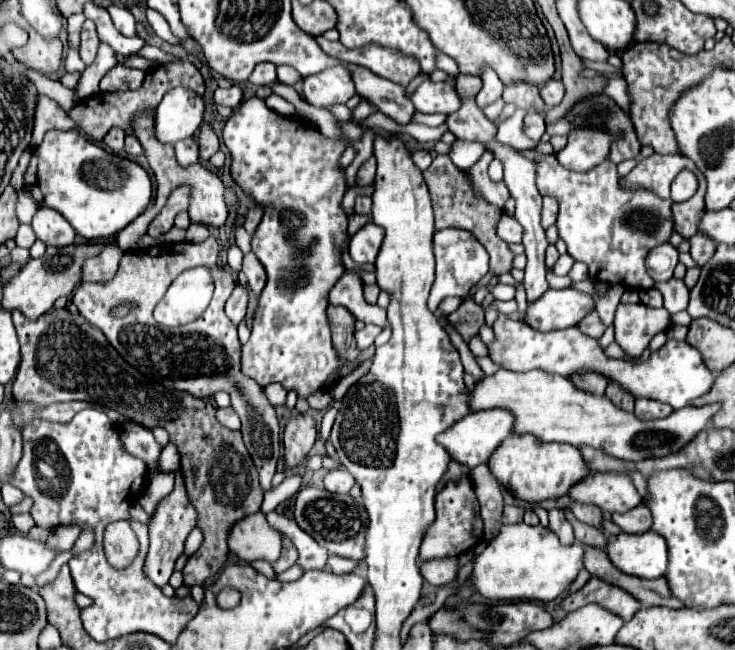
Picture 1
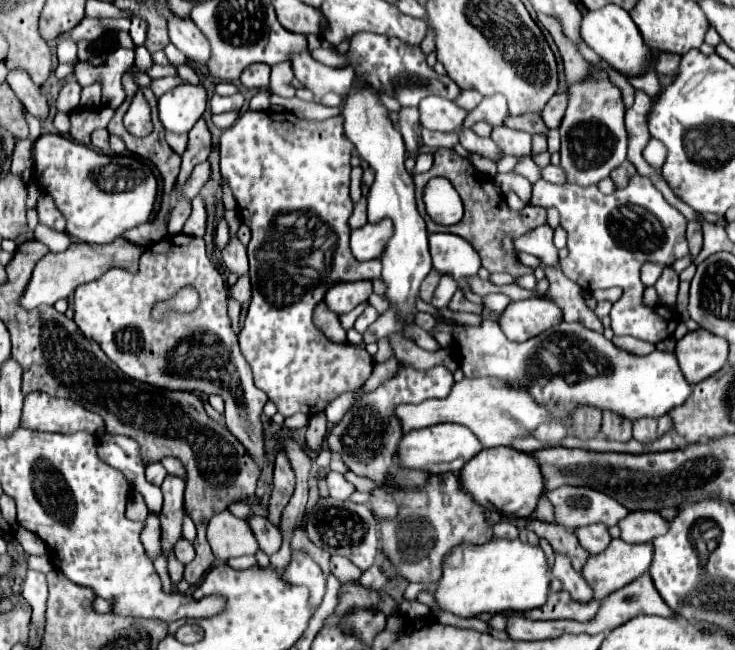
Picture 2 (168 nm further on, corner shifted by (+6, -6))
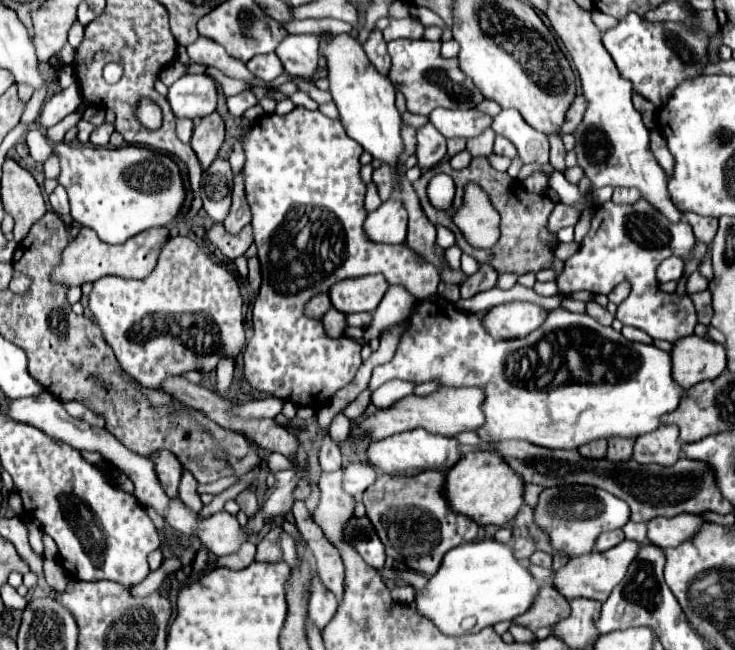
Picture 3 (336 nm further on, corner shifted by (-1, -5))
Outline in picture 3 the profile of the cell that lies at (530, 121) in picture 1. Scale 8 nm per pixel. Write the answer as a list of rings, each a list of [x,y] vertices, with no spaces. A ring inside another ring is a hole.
[[[495,137],[495,147],[493,147],[493,153],[495,155],[507,155],[507,157],[517,157],[517,151],[515,151],[515,147],[511,145],[511,141],[507,141],[507,139],[503,139],[503,137]]]

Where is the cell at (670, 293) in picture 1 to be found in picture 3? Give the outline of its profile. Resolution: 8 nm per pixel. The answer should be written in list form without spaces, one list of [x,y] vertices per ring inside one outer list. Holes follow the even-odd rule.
[[[675,255],[671,259],[665,259],[657,267],[657,279],[661,283],[665,283],[665,281],[677,281],[677,279],[681,279],[681,275],[683,275],[683,261],[679,257],[675,257]]]

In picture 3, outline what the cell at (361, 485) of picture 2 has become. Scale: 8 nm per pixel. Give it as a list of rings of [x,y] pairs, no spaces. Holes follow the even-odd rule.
[[[423,471],[415,477],[393,477],[379,473],[377,481],[363,493],[363,505],[389,557],[401,561],[411,571],[431,577],[443,555],[463,543],[477,539],[477,523],[463,515],[455,515],[443,497],[443,471]]]

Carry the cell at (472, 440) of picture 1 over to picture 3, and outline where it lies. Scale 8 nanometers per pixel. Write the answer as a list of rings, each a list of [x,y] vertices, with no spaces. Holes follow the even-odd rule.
[[[413,429],[399,435],[391,435],[377,443],[369,443],[369,447],[365,449],[365,455],[367,455],[367,463],[371,463],[373,467],[381,469],[387,475],[415,475],[425,469],[449,471],[461,457],[457,445],[459,443],[453,437],[433,435],[425,429]]]

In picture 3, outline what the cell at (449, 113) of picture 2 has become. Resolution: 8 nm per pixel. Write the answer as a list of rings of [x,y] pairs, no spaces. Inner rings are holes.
[[[439,107],[429,115],[429,121],[447,139],[455,139],[455,137],[457,139],[473,139],[475,135],[479,135],[491,127],[491,117],[477,109],[461,111],[461,109]]]

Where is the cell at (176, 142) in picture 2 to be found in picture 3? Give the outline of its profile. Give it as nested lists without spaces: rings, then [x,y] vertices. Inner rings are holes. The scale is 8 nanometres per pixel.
[[[177,119],[177,135],[183,139],[183,143],[189,143],[193,133],[193,121],[191,119]]]

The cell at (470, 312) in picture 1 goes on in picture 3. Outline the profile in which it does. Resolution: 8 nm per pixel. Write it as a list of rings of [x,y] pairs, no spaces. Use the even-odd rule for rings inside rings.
[[[479,263],[479,271],[467,277],[467,281],[461,285],[461,297],[469,299],[481,291],[487,291],[495,287],[495,281],[497,281],[497,271],[487,263]]]

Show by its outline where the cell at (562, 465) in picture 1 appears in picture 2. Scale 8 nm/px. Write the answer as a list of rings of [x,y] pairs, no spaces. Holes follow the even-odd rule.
[[[496,446],[480,450],[462,470],[460,482],[464,492],[470,492],[478,504],[490,506],[506,516],[514,518],[528,518],[538,506],[540,496],[544,490],[544,476],[540,476],[540,468],[536,464],[536,456],[510,448],[510,446]]]

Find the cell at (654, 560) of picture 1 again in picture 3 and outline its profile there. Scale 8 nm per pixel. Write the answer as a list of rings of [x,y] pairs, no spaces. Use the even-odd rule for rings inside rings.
[[[625,539],[623,543],[619,543],[617,547],[605,551],[605,553],[599,553],[599,551],[593,551],[589,555],[581,555],[581,557],[573,557],[569,559],[567,565],[563,565],[561,569],[555,571],[551,583],[553,587],[565,597],[565,599],[575,599],[575,597],[587,597],[587,599],[597,599],[597,601],[607,601],[607,597],[611,595],[613,587],[623,579],[629,563],[635,559],[637,551],[639,551],[639,543],[635,541],[629,541]]]

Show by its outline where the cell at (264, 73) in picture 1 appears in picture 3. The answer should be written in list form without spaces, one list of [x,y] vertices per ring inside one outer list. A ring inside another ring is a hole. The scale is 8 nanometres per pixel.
[[[275,53],[257,55],[255,59],[251,59],[247,63],[247,67],[261,81],[273,81],[283,73],[283,65],[281,65],[281,61],[279,61],[279,57]]]

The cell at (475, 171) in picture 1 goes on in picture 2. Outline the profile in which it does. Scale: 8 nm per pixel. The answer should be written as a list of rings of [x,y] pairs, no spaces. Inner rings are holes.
[[[514,172],[496,174],[494,176],[494,184],[496,184],[496,190],[502,192],[502,196],[506,196],[508,192],[516,192],[520,196],[520,200],[524,200],[524,202],[530,200],[532,184],[524,176],[520,176],[520,174],[514,174]]]

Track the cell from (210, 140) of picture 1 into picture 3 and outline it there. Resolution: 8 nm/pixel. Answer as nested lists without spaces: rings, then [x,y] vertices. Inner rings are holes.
[[[211,113],[207,117],[195,119],[191,147],[195,149],[203,169],[207,169],[211,161],[217,157],[217,151],[223,145],[223,137],[225,137],[225,125],[219,113]]]

